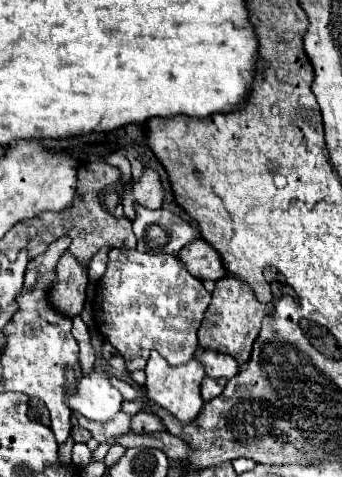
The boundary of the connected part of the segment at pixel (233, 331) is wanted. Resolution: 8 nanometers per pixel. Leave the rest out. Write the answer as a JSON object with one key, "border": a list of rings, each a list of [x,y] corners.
{"border":[[[231,276],[221,278],[217,282],[215,292],[213,292],[213,300],[203,316],[203,322],[197,330],[201,350],[211,348],[211,350],[229,354],[237,360],[239,366],[245,366],[249,356],[251,356],[251,346],[261,330],[261,322],[269,310],[271,308],[265,308],[265,304],[257,302],[257,298],[253,296],[253,292],[247,284],[243,284],[241,280],[231,278]]]}

